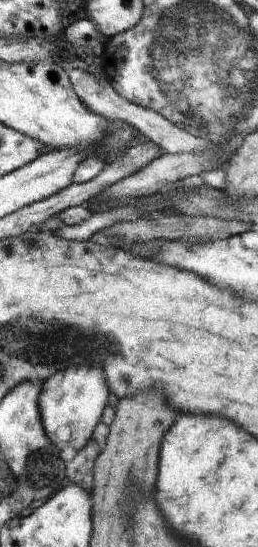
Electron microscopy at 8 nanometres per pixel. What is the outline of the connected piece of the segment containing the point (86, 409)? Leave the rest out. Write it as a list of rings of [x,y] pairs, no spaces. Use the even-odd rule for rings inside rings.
[[[71,362],[68,368],[55,372],[50,379],[43,381],[43,392],[39,396],[43,427],[56,448],[64,450],[66,446],[72,446],[74,450],[80,450],[92,439],[92,432],[102,418],[104,408],[111,401],[111,392],[102,367]]]

